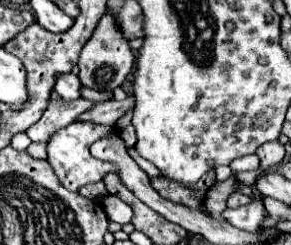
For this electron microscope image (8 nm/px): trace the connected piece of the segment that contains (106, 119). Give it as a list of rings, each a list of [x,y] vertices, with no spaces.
[[[129,95],[125,101],[105,101],[97,103],[91,109],[87,109],[83,115],[79,115],[77,121],[91,121],[91,123],[101,123],[101,125],[115,125],[117,119],[135,105],[135,99]]]

